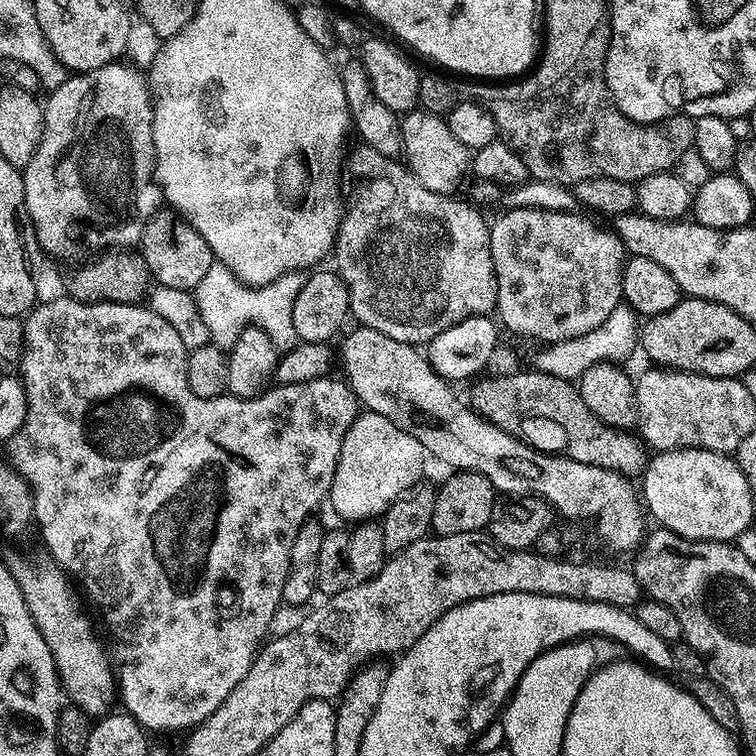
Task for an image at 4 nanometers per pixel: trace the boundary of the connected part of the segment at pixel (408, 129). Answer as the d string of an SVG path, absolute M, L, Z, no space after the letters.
M423 110L403 113L400 129L402 130L402 146L404 147L403 163L408 171L426 186L426 190L434 190L443 196L459 193L460 183L464 175L469 175L472 167L473 153L458 138L454 138L447 119L435 116Z

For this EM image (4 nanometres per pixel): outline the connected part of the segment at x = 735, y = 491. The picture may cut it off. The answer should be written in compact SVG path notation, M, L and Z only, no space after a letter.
M675 448L669 452L656 452L648 461L648 467L644 470L642 477L642 503L646 509L647 515L652 516L655 522L661 528L668 528L674 534L678 534L687 540L723 540L725 542L735 541L738 534L742 534L747 528L753 527L752 520L752 504L754 497L750 494L750 486L746 482L746 474L742 474L742 470L736 465L735 459L731 455L722 452L711 452L705 448Z

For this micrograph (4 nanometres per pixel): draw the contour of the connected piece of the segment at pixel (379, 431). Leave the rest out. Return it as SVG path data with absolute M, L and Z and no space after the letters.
M361 411L356 421L346 430L346 438L338 454L338 466L334 470L334 482L330 493L333 510L342 519L352 520L351 522L368 522L373 518L383 517L385 510L423 477L420 475L424 472L424 460L426 461L426 453L418 438L410 438L406 430L398 430L398 426L394 426L390 418L382 418L382 414Z

